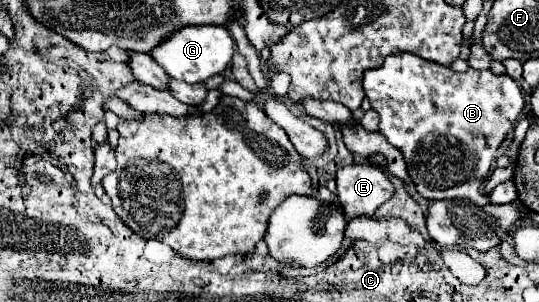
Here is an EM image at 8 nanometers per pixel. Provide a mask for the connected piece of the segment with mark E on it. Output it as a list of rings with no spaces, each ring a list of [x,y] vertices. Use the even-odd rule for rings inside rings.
[[[351,163],[337,169],[337,197],[347,217],[373,215],[393,195],[393,183],[375,163]]]

